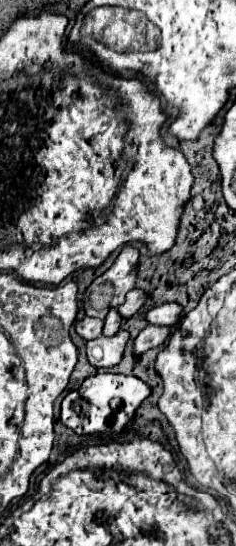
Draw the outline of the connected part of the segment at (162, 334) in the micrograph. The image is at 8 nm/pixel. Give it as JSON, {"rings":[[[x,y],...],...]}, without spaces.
{"rings":[[[146,327],[146,329],[142,329],[140,331],[140,335],[136,337],[136,341],[134,341],[134,353],[136,355],[142,355],[142,353],[146,353],[148,349],[152,349],[152,347],[158,347],[158,345],[162,345],[166,339],[170,337],[170,327]]]}

